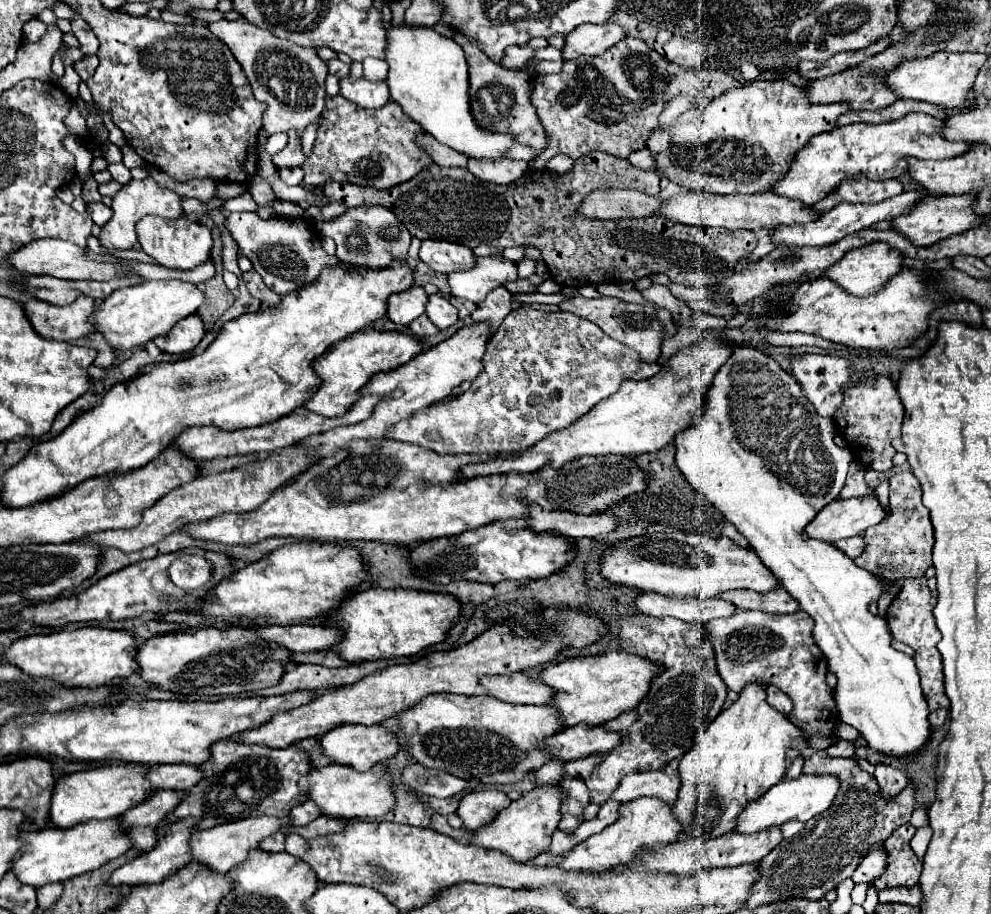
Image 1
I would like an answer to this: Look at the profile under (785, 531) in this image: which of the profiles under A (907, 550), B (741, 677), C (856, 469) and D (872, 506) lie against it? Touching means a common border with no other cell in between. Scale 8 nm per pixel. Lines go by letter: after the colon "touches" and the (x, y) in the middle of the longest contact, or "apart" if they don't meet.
A: touches (870, 573)
B: touches (814, 638)
C: touches (845, 478)
D: touches (813, 519)

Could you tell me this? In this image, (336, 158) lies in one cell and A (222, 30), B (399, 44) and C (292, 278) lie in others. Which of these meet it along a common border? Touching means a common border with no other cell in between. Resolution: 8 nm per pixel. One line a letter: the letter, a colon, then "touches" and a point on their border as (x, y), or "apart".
A: touches (324, 106)
B: touches (406, 114)
C: apart

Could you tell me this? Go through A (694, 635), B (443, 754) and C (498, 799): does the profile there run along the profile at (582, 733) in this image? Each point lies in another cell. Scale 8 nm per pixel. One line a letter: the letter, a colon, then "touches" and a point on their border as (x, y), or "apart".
A: touches (613, 731)
B: touches (548, 746)
C: apart

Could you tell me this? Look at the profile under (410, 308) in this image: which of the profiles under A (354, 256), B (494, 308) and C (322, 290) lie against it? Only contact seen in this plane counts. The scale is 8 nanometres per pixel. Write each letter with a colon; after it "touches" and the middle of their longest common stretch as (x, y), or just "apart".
A: apart
B: apart
C: touches (392, 294)

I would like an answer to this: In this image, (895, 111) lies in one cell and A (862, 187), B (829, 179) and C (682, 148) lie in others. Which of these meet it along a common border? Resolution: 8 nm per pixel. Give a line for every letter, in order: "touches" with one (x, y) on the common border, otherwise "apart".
A: apart
B: touches (893, 119)
C: touches (840, 116)

